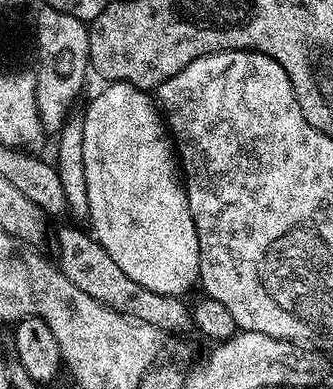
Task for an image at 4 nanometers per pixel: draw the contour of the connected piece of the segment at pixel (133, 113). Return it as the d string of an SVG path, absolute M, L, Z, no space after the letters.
M113 82L101 87L103 90L87 104L82 114L84 124L84 180L88 180L88 204L90 216L88 219L89 229L98 243L116 260L116 265L124 271L124 276L136 280L136 284L144 284L144 288L152 288L152 292L161 294L185 295L185 290L190 290L198 282L198 269L200 268L200 244L196 236L196 224L192 220L192 212L188 208L188 196L184 179L180 173L180 162L176 157L172 139L164 125L164 119L156 105L155 99L147 91L138 90L127 82Z

